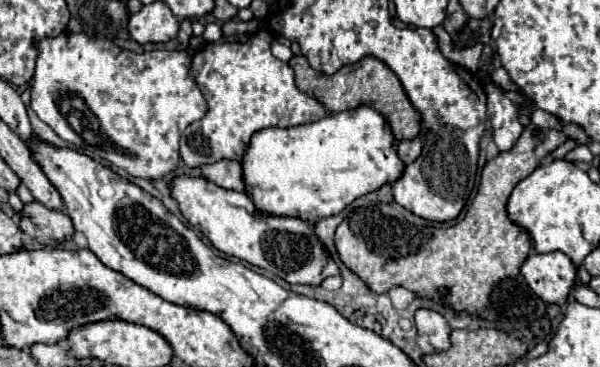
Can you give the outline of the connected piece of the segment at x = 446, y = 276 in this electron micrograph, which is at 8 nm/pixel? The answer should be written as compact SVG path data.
M524 130L510 152L500 152L496 158L492 158L484 166L478 192L466 212L466 218L448 228L422 230L422 220L410 214L410 210L402 208L396 202L390 202L390 204L376 202L370 208L356 208L348 218L342 220L334 236L334 244L340 260L346 264L348 270L360 276L374 294L384 294L394 286L404 286L406 290L414 292L420 298L428 298L434 302L442 300L446 308L454 312L468 312L488 322L530 324L534 320L540 320L546 314L546 304L534 296L524 276L520 276L520 266L530 252L532 242L528 232L524 232L520 226L508 220L506 200L514 190L514 184L524 180L544 156L548 156L554 148L562 146L564 142L566 142L566 136L558 130L548 130L546 134L540 134L540 136L534 136L532 132Z

